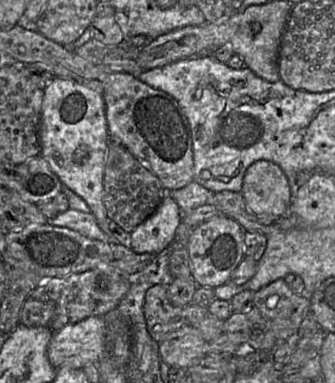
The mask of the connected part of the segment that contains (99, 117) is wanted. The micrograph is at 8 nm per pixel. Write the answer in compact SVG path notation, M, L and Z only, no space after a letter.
M55 77L43 89L39 126L40 155L62 185L82 198L99 227L109 236L103 204L103 178L109 146L105 102L101 92L73 80Z

